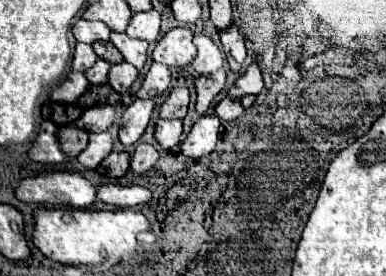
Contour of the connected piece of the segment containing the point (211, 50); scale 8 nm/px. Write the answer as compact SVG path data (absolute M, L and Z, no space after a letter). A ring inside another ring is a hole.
M202 33L194 35L194 45L198 47L198 55L194 57L192 65L200 75L214 73L222 67L222 51L208 35L202 35Z

